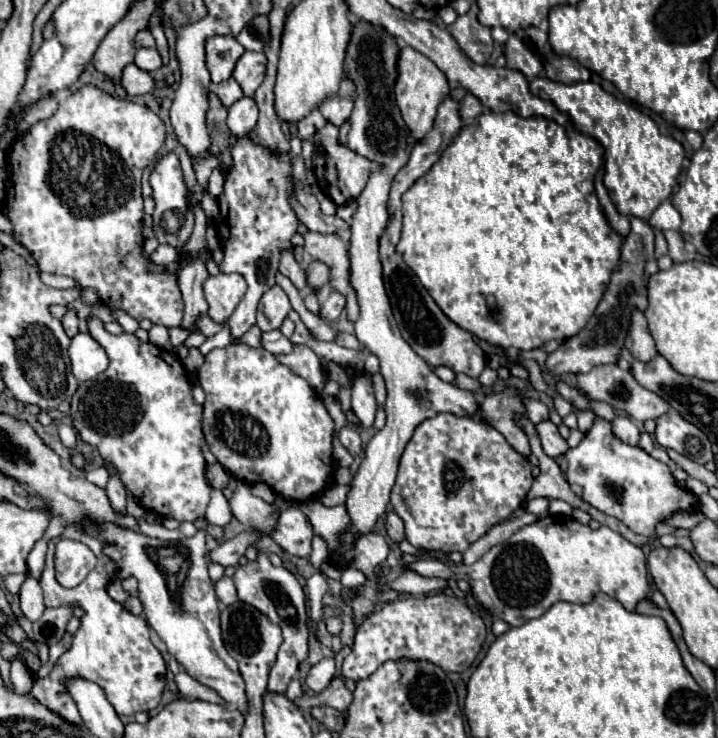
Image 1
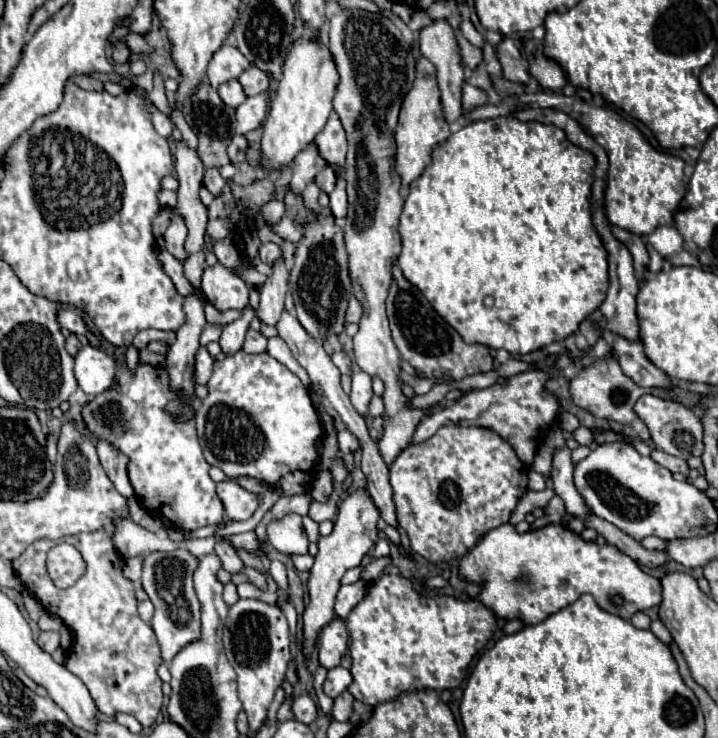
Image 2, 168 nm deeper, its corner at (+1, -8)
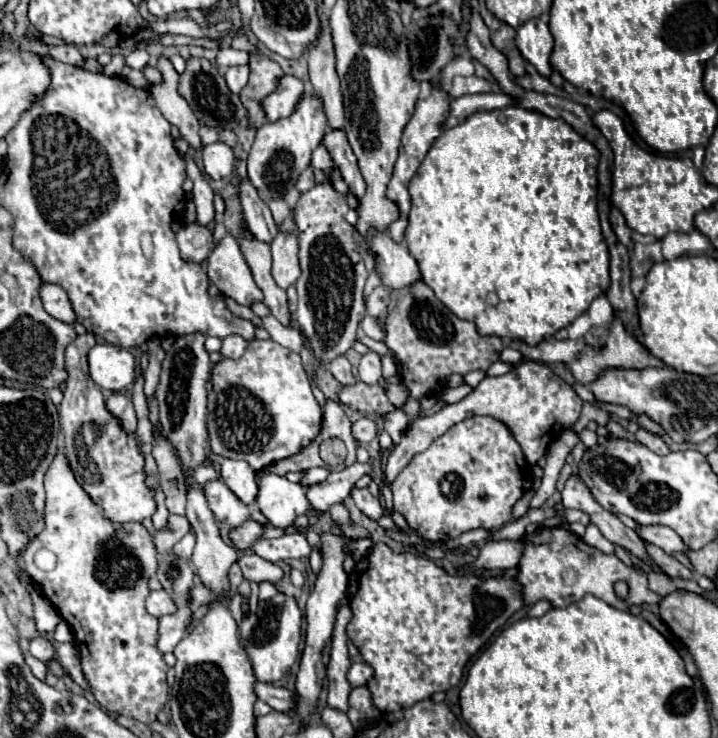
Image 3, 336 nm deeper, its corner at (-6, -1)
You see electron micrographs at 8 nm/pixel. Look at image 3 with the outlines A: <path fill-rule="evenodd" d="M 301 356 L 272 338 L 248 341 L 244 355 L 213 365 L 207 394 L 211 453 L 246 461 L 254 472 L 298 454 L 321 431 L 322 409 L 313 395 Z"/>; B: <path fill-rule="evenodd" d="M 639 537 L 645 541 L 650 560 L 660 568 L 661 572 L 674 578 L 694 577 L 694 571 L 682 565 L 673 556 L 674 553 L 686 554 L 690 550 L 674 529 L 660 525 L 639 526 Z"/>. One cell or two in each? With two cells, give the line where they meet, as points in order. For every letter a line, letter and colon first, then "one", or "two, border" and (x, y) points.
A: one
B: two, border (645, 542), (651, 542), (667, 553), (672, 554)

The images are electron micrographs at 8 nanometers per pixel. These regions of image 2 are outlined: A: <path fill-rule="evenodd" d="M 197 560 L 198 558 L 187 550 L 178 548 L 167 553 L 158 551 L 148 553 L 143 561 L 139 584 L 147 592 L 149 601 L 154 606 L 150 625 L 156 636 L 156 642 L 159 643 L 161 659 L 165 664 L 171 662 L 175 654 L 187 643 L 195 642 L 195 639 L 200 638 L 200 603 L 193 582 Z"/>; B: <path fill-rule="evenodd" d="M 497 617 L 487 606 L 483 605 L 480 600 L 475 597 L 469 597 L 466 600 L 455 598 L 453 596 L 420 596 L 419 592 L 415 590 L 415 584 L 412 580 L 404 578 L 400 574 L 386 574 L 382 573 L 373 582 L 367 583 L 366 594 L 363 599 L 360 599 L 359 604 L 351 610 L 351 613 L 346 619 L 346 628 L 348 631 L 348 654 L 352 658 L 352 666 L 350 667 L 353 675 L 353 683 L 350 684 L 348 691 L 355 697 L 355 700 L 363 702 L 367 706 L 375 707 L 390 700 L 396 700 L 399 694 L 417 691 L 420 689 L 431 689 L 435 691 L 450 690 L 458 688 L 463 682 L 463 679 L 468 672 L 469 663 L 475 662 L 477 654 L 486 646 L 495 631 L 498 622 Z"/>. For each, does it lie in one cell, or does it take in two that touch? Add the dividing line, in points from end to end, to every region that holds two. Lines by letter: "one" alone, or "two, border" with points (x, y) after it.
A: one
B: one

